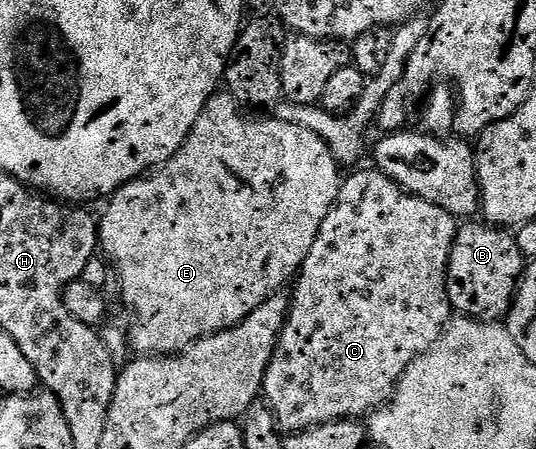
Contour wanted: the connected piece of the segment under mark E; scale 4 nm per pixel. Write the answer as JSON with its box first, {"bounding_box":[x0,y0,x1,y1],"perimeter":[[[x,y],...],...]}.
{"bounding_box":[98,93,340,357],"perimeter":[[[216,93],[204,105],[204,113],[196,121],[194,128],[188,133],[184,145],[161,167],[145,174],[141,179],[133,179],[125,183],[119,191],[109,196],[105,204],[106,212],[98,223],[98,242],[101,250],[111,259],[113,270],[118,272],[121,287],[120,299],[126,302],[128,310],[134,314],[134,324],[130,327],[130,343],[137,354],[142,357],[173,355],[179,349],[191,347],[209,335],[220,333],[224,329],[232,329],[252,313],[252,309],[260,309],[264,301],[279,294],[286,282],[297,276],[302,269],[302,262],[312,249],[312,241],[316,241],[316,233],[320,233],[320,225],[324,217],[334,208],[340,186],[340,164],[329,149],[329,145],[316,133],[310,132],[300,125],[289,124],[275,117],[268,119],[245,119],[238,115],[239,104],[228,93]]]}

